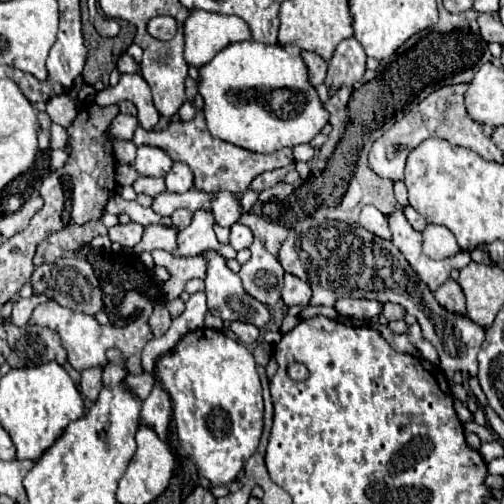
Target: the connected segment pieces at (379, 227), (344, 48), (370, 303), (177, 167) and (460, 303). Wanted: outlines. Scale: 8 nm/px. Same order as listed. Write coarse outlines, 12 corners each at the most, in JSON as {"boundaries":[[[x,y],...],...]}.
{"boundaries":[[[364,206],[360,226],[390,238],[386,216],[376,206]],[[356,38],[328,60],[330,90],[362,80],[366,54]],[[344,298],[336,312],[346,318],[374,320],[382,312],[376,300]],[[176,162],[166,174],[166,192],[192,188],[192,170]],[[446,280],[434,292],[438,304],[464,316],[466,304],[458,282]]]}

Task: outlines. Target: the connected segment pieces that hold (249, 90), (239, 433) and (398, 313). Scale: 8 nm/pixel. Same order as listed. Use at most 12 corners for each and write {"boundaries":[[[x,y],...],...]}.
{"boundaries":[[[234,42],[200,68],[214,138],[270,154],[330,114],[298,48]],[[194,330],[158,360],[180,446],[212,484],[262,434],[250,350]],[[392,302],[384,304],[382,312],[388,320],[402,320],[404,308]]]}

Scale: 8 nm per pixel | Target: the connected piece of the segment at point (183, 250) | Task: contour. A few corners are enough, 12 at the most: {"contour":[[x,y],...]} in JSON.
{"contour":[[194,212],[192,224],[178,232],[172,254],[180,258],[218,250],[234,258],[232,246],[216,240],[212,214]]}

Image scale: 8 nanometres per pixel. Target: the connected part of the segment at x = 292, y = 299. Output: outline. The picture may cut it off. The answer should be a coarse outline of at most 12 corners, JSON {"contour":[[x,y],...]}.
{"contour":[[284,274],[286,306],[308,304],[312,290],[304,280]]}

